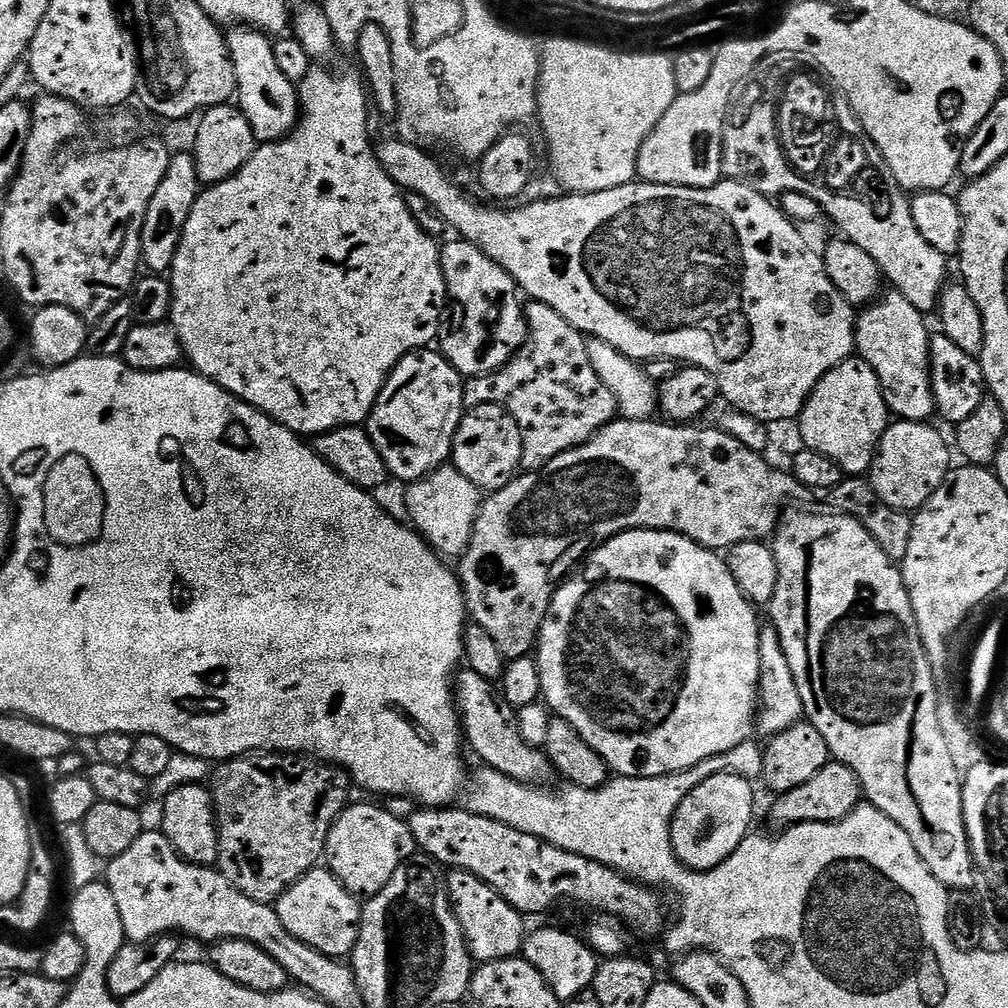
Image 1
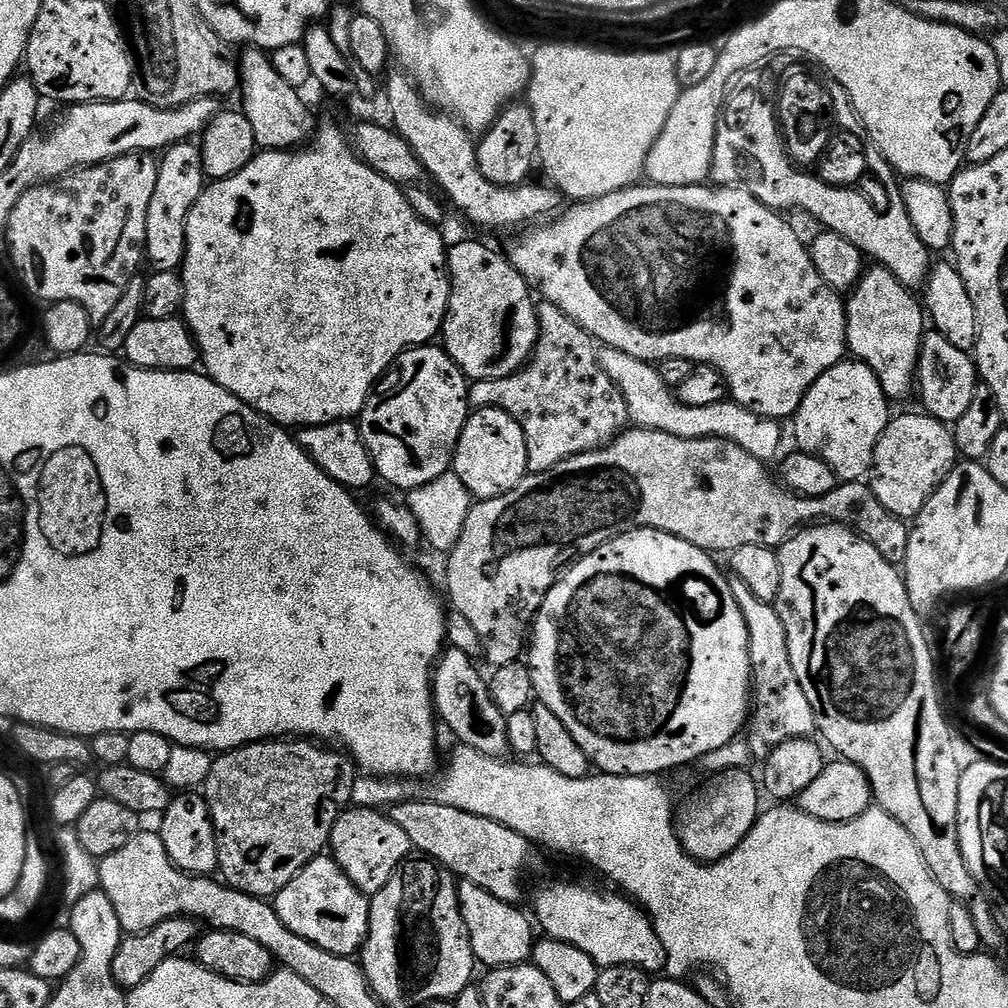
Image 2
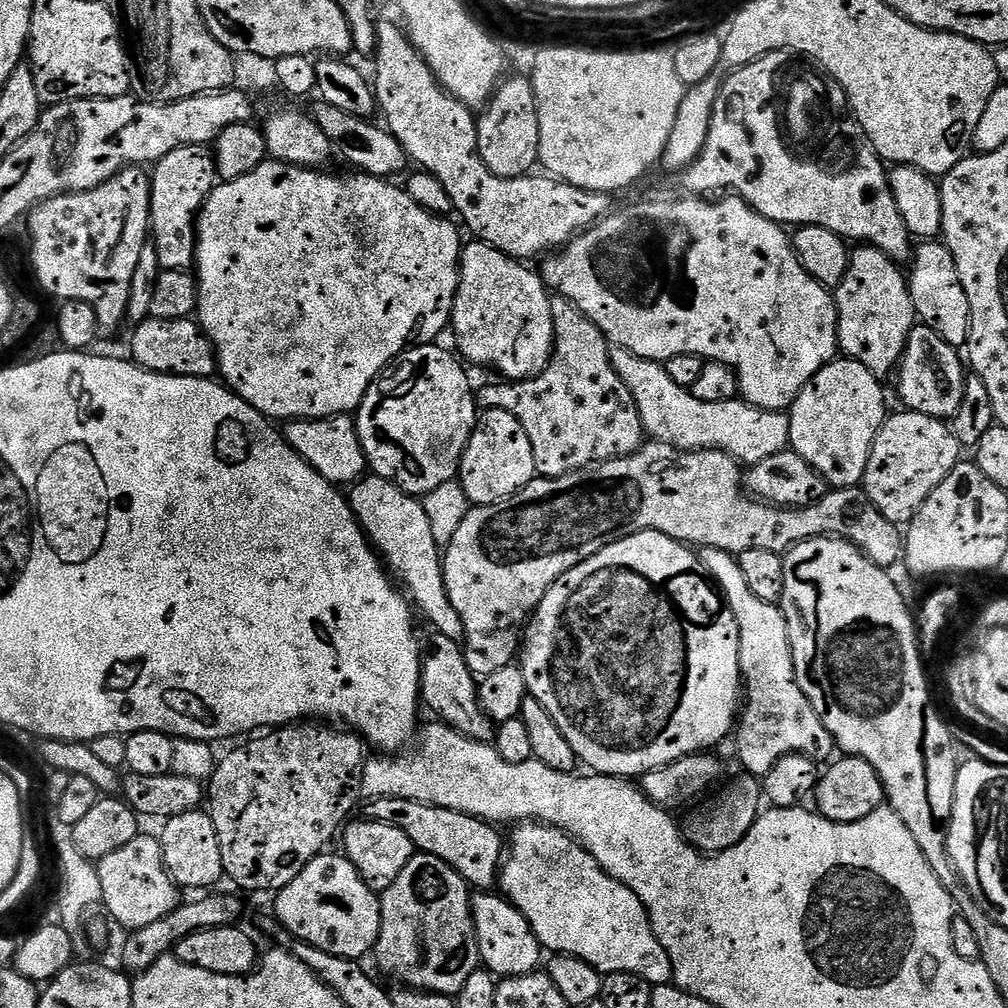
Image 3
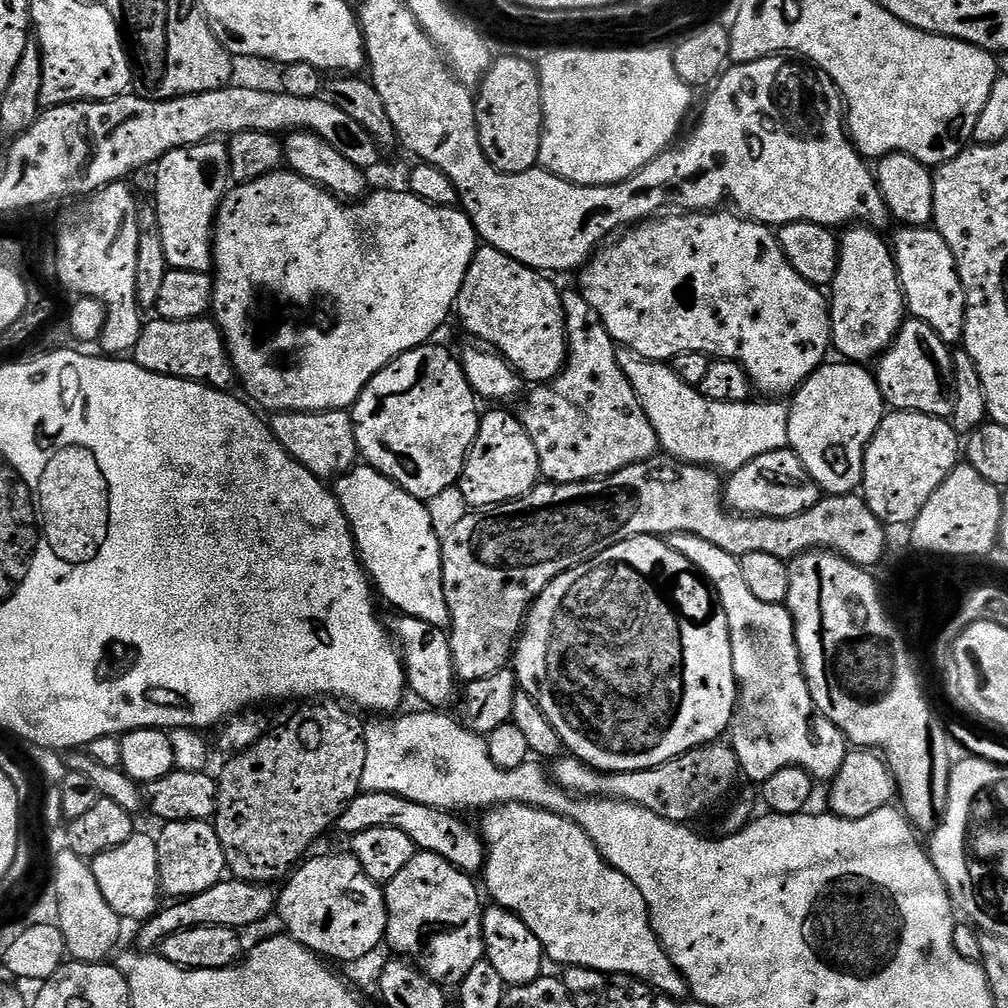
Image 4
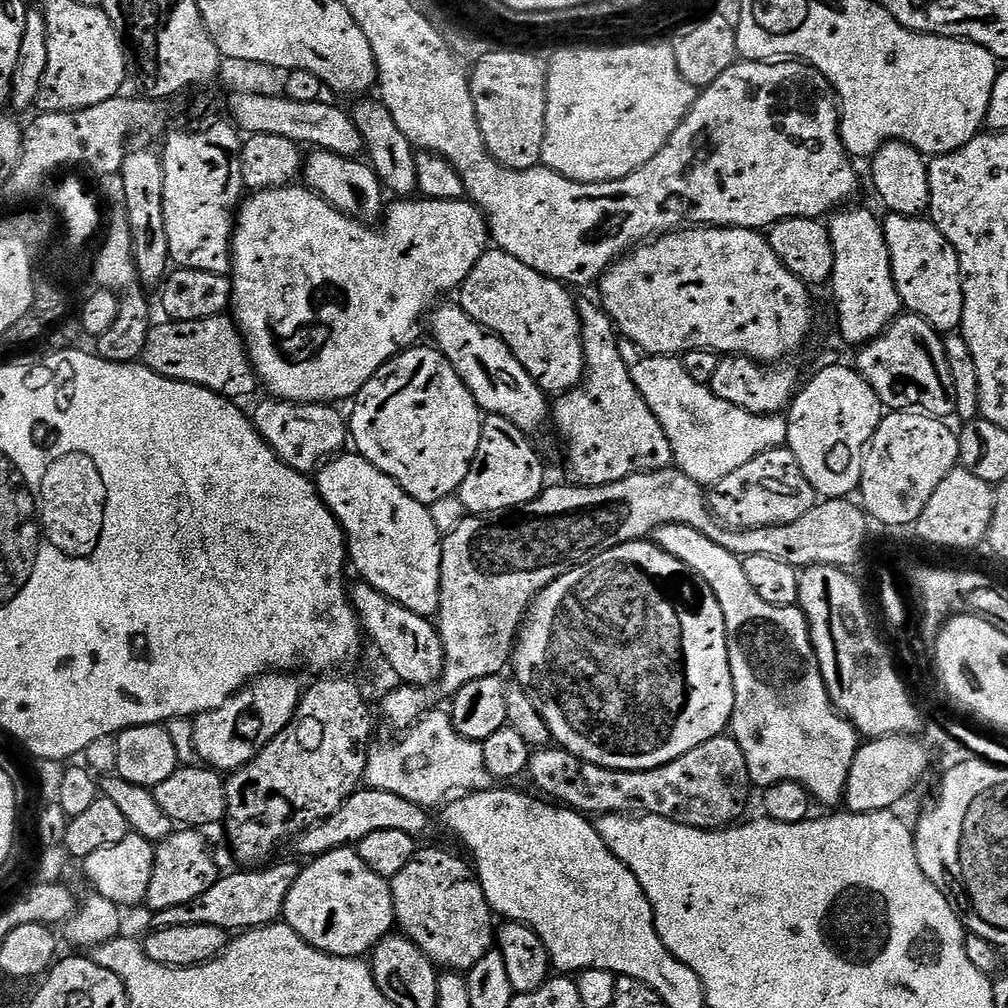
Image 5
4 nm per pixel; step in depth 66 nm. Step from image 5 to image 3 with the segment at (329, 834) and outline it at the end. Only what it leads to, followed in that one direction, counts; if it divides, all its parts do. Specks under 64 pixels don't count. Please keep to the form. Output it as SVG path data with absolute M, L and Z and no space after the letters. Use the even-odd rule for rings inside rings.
M378 798L367 801L363 806L363 819L382 822L394 826L394 830L402 830L402 834L410 838L417 853L442 858L442 862L455 868L456 873L473 889L492 890L497 887L506 840L496 833L499 831L489 821L406 798Z

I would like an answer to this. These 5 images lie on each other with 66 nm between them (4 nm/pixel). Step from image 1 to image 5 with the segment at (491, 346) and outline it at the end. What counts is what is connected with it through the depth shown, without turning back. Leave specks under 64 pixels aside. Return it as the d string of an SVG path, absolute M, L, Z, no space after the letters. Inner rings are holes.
M498 247L484 252L482 258L470 270L466 282L458 289L458 303L474 322L478 322L491 335L498 337L522 362L526 374L546 394L568 392L584 378L584 351L580 333L580 315L576 309L576 300L569 289L558 280L551 280L538 270L531 269L525 263L504 252Z

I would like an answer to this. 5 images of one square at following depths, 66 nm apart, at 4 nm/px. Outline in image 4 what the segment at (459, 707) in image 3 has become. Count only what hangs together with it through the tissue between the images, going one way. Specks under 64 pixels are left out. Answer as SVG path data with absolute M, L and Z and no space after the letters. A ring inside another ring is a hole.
M403 614L393 615L390 631L404 658L404 674L407 687L420 700L425 700L425 705L440 710L452 699L457 699L458 677L456 667L452 661L452 647L448 641L449 633L442 628L430 626L430 622L422 622L413 616Z

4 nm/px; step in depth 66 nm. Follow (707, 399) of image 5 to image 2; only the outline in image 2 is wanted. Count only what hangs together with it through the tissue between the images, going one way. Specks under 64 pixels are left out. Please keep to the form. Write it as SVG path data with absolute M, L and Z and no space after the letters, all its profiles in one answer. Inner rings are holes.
M601 347L600 361L602 370L606 370L606 378L610 378L610 382L614 382L618 390L622 390L622 398L626 398L629 421L635 427L662 430L678 438L713 436L733 440L735 444L742 446L742 450L746 450L746 454L765 462L772 462L772 459L775 461L781 455L780 443L784 440L784 432L780 429L783 428L781 421L754 414L735 402L714 406L686 406L679 395L669 388L666 382L662 382L659 367L655 363L634 358L634 354L626 354L626 350Z

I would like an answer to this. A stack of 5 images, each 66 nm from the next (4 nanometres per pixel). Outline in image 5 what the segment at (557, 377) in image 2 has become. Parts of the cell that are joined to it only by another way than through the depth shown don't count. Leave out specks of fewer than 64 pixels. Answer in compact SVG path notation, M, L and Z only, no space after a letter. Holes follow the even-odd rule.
M595 299L592 300L576 300L584 351L584 378L568 392L559 393L550 404L550 424L556 427L557 434L564 439L564 448L568 451L568 468L576 479L573 481L582 488L622 482L622 478L627 476L662 470L673 463L672 447L666 438L666 430L662 430L658 418L654 418L654 410L646 406L646 398L638 394L638 386L634 386L634 378L630 378L630 370L626 370L626 362L622 362L621 337L616 325L603 307Z

